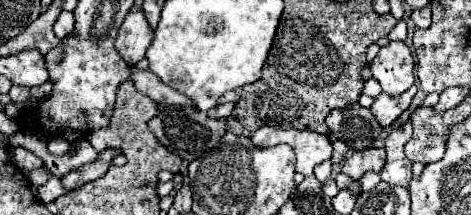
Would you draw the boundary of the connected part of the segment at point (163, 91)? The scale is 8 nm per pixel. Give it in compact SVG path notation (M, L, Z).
M131 67L131 71L133 71L131 79L135 81L137 91L147 95L155 103L167 101L167 105L193 105L193 101L189 101L185 95L181 95L173 87L161 83L161 79L157 79L157 75L153 75L151 71L139 71L135 67Z

